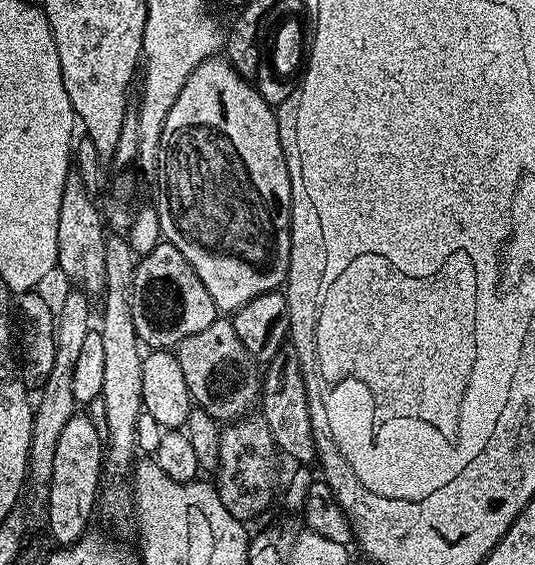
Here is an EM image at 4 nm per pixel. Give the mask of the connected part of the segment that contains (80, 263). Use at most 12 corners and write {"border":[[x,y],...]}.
{"border":[[69,171],[58,210],[59,271],[103,293],[106,223]]}

